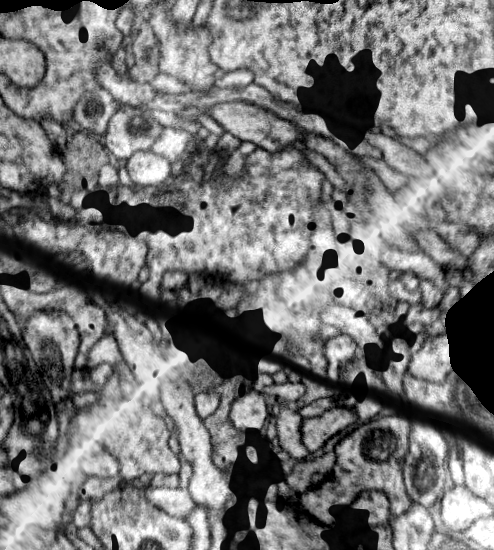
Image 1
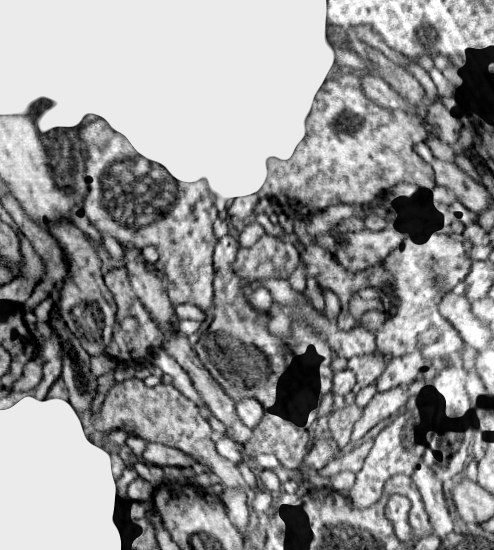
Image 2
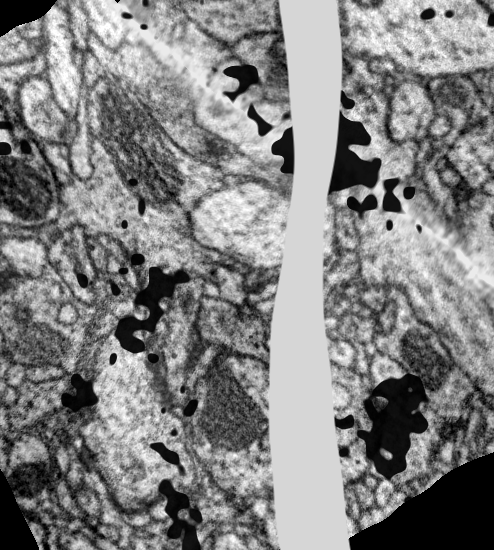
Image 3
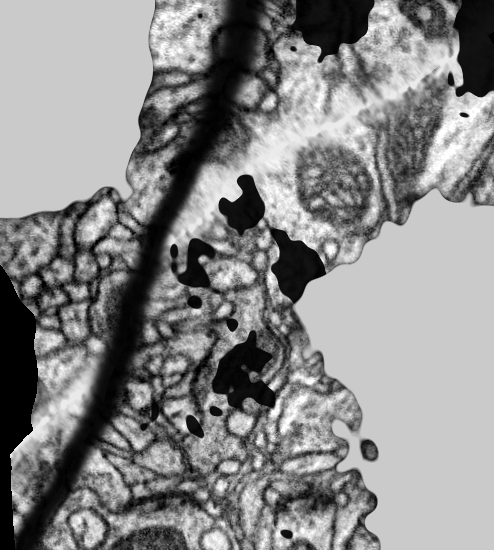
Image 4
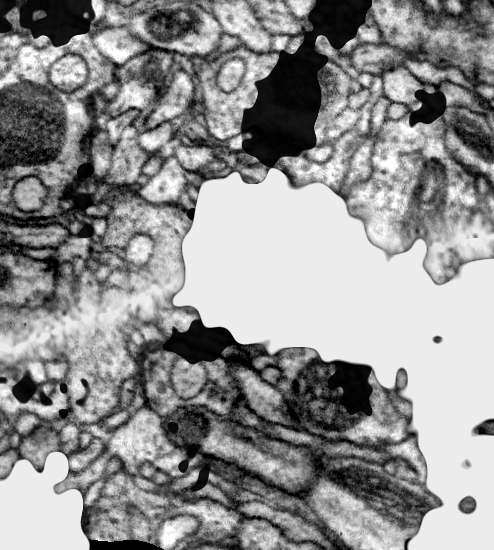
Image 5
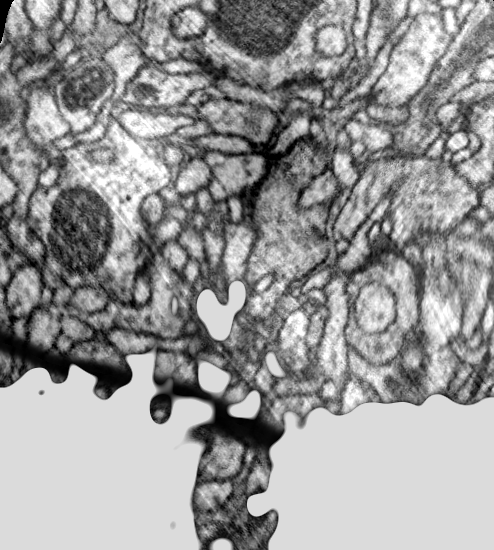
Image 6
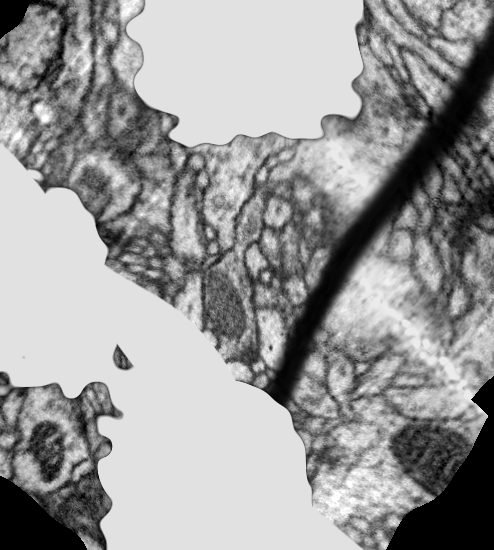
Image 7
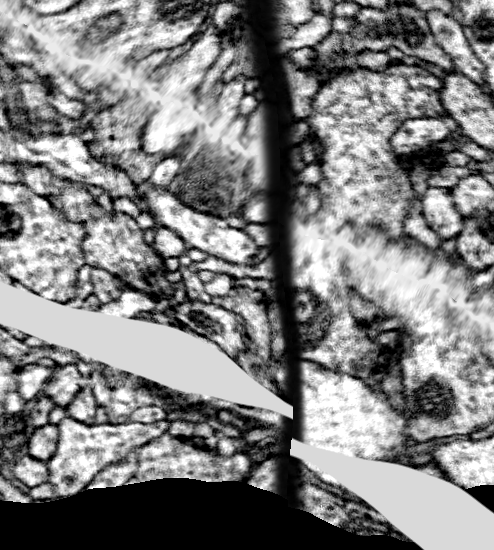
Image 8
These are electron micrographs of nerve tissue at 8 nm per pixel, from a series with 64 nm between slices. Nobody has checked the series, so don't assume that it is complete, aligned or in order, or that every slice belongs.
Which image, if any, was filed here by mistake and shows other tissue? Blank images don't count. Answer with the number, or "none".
3

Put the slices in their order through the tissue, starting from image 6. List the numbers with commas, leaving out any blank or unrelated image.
6, 5, 4, 2, 7, 1, 8

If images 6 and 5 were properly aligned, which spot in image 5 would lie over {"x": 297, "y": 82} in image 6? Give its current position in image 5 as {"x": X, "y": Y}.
{"x": 75, "y": 186}

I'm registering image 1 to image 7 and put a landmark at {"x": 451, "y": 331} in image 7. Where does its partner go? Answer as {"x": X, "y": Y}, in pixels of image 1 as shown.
{"x": 462, "y": 269}

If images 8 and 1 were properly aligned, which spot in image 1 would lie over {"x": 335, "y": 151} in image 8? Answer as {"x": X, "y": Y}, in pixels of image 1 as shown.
{"x": 210, "y": 253}

